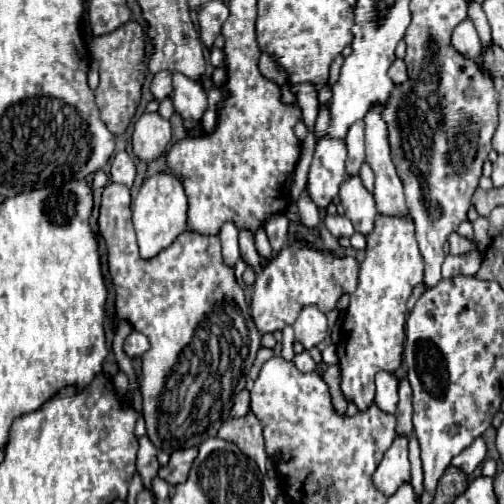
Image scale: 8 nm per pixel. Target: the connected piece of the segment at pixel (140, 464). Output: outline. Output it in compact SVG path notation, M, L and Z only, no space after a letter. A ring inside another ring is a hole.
M141 436L139 438L139 454L137 454L137 472L143 480L143 486L147 490L151 490L151 482L153 478L157 476L157 470L159 470L159 462L157 462L157 448L155 444L147 438L147 436Z

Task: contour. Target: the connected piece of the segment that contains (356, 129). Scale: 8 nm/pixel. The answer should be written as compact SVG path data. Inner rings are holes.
M357 120L349 132L347 132L347 174L357 174L359 166L365 160L365 134L363 134L363 122Z

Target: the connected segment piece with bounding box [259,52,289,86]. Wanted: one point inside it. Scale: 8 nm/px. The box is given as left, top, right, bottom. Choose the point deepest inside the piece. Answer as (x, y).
(269, 69)

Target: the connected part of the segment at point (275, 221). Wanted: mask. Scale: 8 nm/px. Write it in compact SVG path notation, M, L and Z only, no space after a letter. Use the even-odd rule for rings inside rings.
M273 214L265 224L269 242L273 250L281 250L287 244L287 232L289 232L289 220L285 214Z

